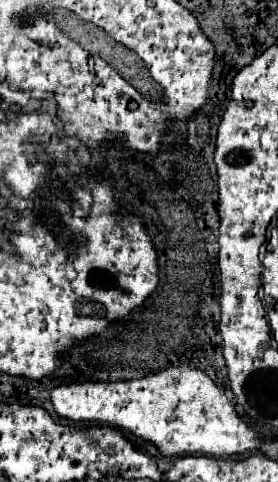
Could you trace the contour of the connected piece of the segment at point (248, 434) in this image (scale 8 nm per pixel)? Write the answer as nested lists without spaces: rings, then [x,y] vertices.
[[[167,368],[153,376],[125,382],[65,384],[51,392],[55,412],[73,422],[97,420],[133,432],[153,442],[165,456],[213,454],[225,456],[251,450],[257,434],[237,416],[227,396],[213,380],[193,368]]]

